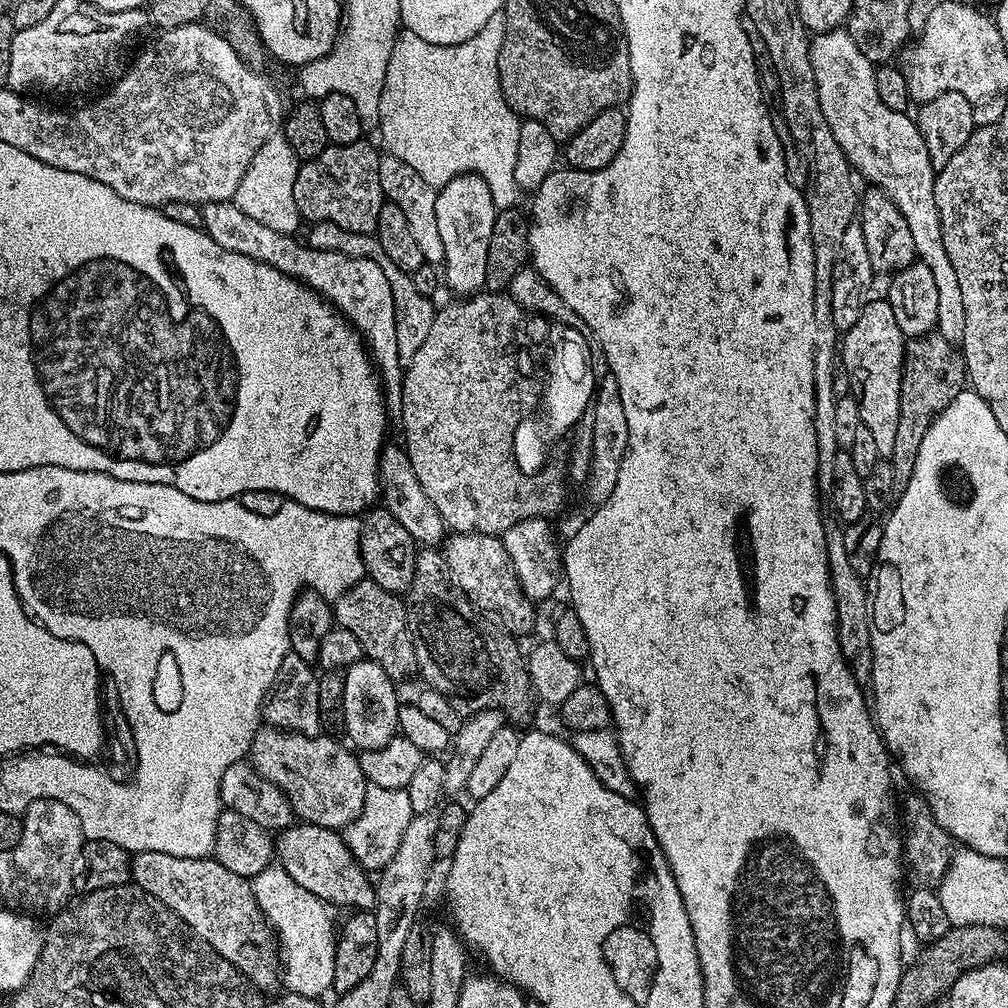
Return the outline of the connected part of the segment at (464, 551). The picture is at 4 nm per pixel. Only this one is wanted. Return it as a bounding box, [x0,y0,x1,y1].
[442,532,535,633]

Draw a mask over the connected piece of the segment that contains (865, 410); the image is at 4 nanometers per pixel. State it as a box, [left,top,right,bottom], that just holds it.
[842,298,906,460]

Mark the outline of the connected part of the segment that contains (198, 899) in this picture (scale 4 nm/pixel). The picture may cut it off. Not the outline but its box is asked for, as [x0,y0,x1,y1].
[131,852,282,987]

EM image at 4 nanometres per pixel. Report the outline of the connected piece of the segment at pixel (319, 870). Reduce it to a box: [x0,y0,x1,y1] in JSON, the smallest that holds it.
[274,822,375,911]

